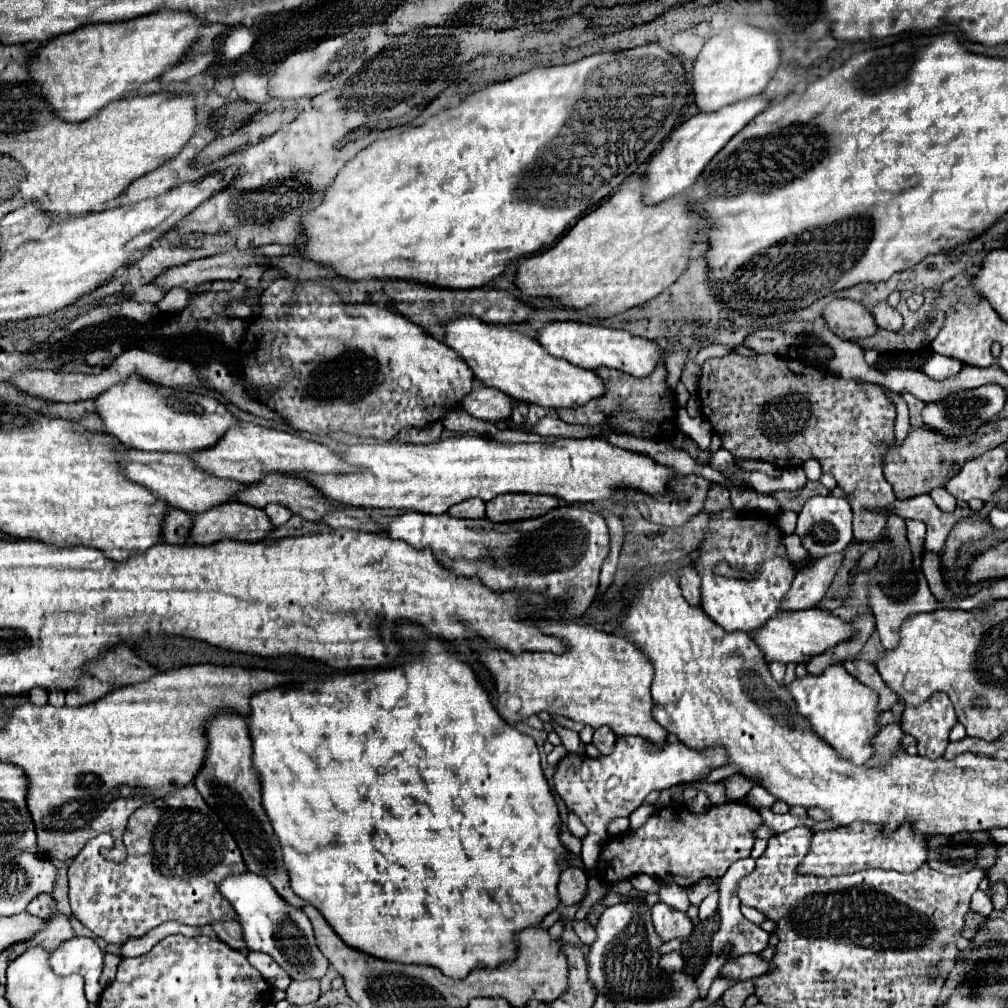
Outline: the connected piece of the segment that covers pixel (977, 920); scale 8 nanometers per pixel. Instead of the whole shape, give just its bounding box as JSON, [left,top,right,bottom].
[963,911,987,939]

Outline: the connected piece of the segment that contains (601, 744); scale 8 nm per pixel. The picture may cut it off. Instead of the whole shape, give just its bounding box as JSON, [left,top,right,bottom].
[591,727,615,755]

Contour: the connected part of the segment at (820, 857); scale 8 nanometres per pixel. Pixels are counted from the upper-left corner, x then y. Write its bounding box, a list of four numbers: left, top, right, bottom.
[797,823,927,877]

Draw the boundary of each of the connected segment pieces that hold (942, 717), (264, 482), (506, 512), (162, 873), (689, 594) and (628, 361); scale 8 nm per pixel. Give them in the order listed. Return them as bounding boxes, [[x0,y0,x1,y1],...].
[[901,693,957,759],[233,473,331,521],[485,493,559,523],[69,783,247,945],[679,565,699,605],[537,321,661,377]]

